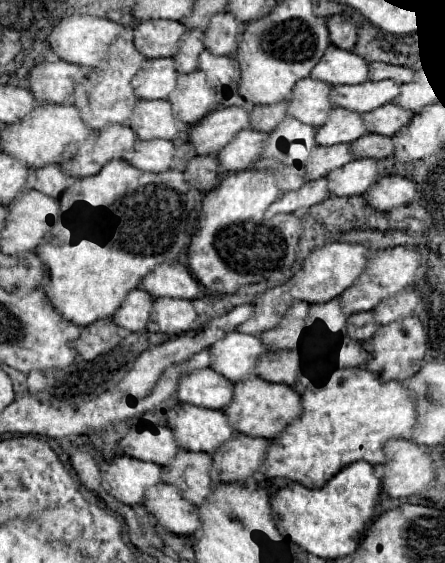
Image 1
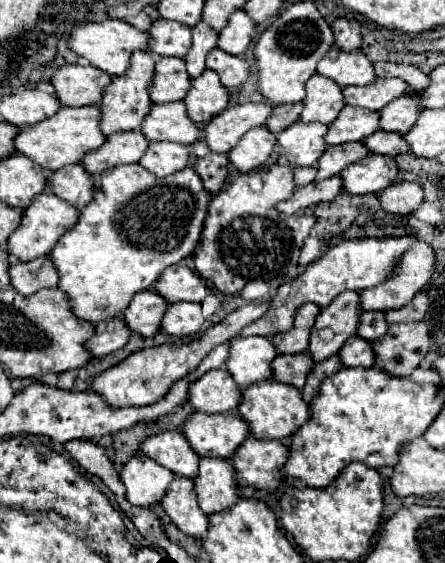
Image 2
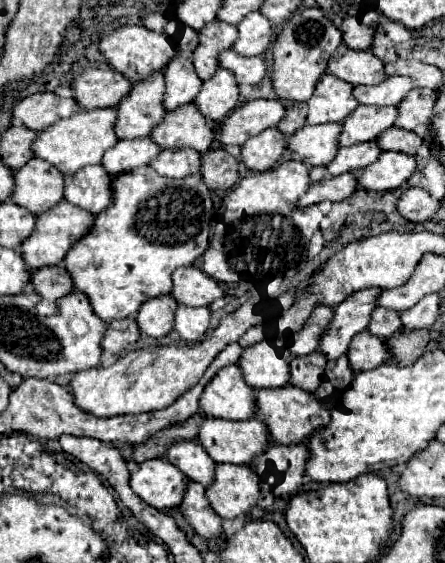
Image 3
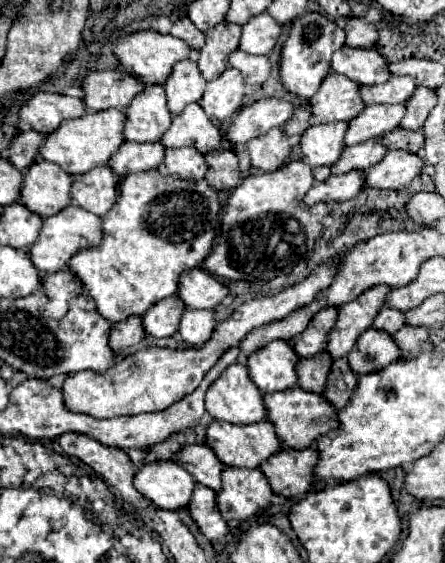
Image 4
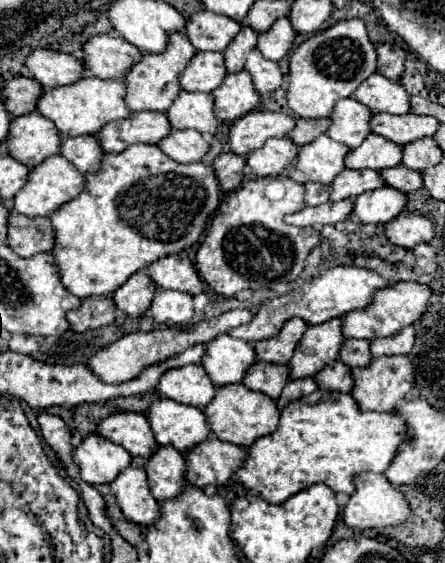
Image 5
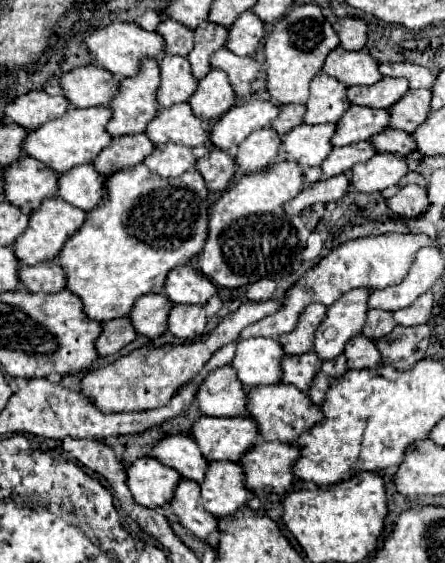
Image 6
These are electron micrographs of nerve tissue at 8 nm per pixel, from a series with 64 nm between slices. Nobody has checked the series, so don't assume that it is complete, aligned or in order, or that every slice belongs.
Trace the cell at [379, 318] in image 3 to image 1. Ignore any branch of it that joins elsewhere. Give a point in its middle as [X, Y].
[360, 326]

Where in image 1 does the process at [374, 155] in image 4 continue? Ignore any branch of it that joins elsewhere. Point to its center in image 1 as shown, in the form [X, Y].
[322, 159]

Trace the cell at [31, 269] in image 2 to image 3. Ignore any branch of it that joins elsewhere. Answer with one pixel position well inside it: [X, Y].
[54, 283]

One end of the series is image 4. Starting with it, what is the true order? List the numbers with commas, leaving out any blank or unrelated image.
4, 3, 6, 2, 5, 1

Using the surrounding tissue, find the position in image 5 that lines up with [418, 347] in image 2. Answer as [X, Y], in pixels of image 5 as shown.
[401, 384]

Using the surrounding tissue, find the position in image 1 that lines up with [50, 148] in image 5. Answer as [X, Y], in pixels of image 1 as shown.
[27, 185]

